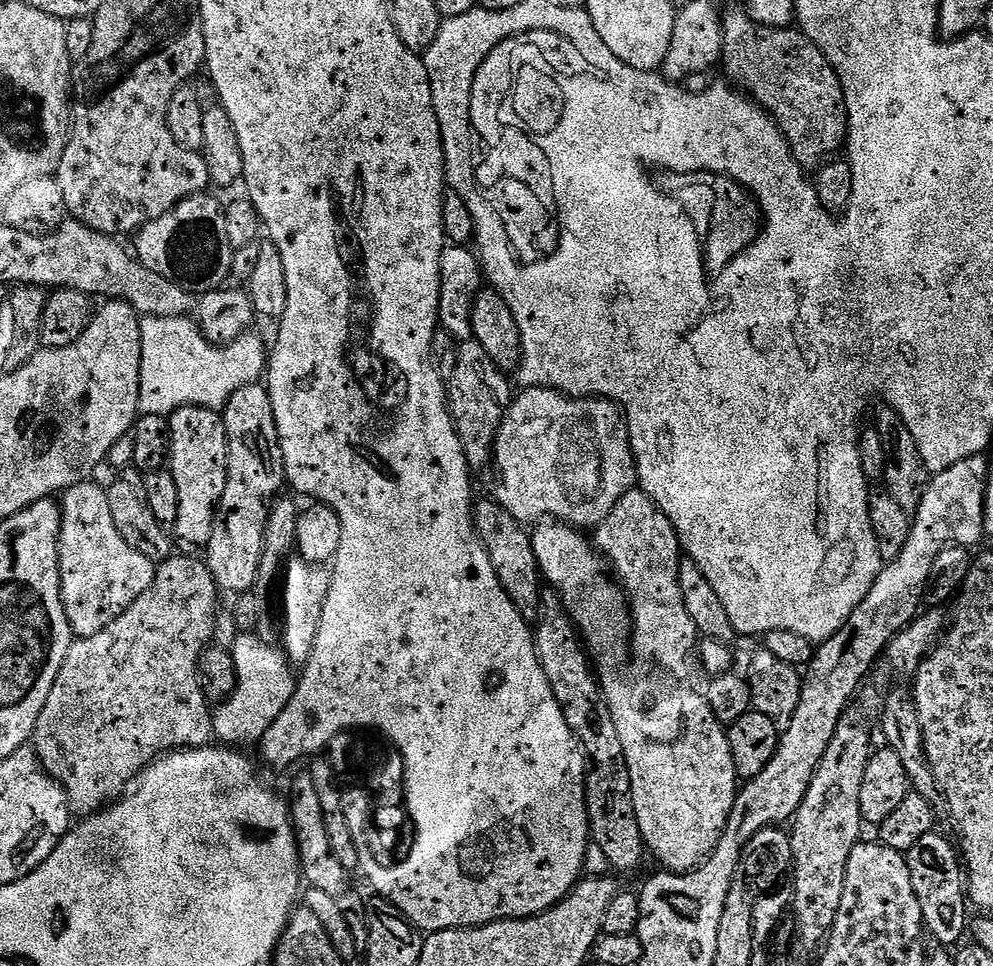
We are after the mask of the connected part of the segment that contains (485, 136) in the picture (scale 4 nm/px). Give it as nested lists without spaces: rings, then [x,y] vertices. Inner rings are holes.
[[[471,90],[471,122],[475,135],[486,144],[488,150],[486,158],[479,163],[476,168],[476,181],[483,189],[495,189],[504,180],[520,180],[526,186],[537,191],[541,203],[545,206],[555,201],[553,186],[556,177],[551,169],[552,156],[548,156],[548,144],[540,140],[540,132],[524,132],[524,136],[516,136],[516,132],[496,132],[492,128],[492,120],[500,120],[500,116],[492,116],[492,112],[504,112],[504,108],[496,108],[488,96],[484,100],[476,100],[476,90]]]

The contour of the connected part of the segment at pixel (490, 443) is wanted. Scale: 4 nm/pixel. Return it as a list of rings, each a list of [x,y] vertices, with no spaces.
[[[464,342],[456,348],[457,366],[446,380],[448,389],[448,408],[452,412],[452,421],[458,438],[464,447],[468,467],[479,470],[493,463],[498,434],[504,415],[514,399],[514,391],[508,385],[509,377],[475,342]]]

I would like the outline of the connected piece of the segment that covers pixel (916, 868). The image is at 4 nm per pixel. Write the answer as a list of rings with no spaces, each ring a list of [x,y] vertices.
[[[933,830],[920,838],[906,855],[910,882],[914,882],[918,906],[922,906],[925,933],[935,943],[953,946],[952,944],[961,943],[959,940],[966,936],[970,928],[969,905],[966,903],[966,876],[962,871],[962,860],[958,855],[957,845],[952,845],[946,837],[939,836],[938,832]]]

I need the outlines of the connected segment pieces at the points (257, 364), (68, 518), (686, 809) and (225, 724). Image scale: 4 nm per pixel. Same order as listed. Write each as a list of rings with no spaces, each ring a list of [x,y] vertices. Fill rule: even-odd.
[[[145,316],[140,321],[140,341],[142,342],[142,354],[140,355],[140,416],[166,416],[171,417],[172,413],[177,412],[180,408],[186,406],[202,406],[203,408],[215,408],[223,410],[228,404],[228,400],[242,386],[257,383],[265,375],[266,365],[269,353],[266,351],[266,344],[259,340],[253,334],[245,334],[237,338],[234,342],[225,344],[212,344],[204,337],[204,333],[200,331],[199,323],[195,319],[188,316],[171,316],[170,318],[162,318],[161,316]]]
[[[85,482],[74,485],[65,491],[62,496],[64,500],[62,499],[62,521],[60,526],[60,589],[62,590],[62,598],[64,599],[66,618],[72,627],[73,637],[76,638],[93,636],[102,631],[106,626],[110,626],[110,622],[117,620],[135,600],[142,598],[142,594],[146,594],[146,590],[150,590],[150,586],[156,577],[157,569],[157,565],[153,560],[146,558],[146,554],[134,550],[134,546],[130,546],[130,542],[126,542],[126,538],[122,538],[122,534],[118,534],[118,526],[114,526],[114,514],[110,514],[110,498],[108,497],[107,487],[103,483],[101,485],[92,483]]]
[[[540,522],[535,525],[534,531],[531,533],[532,545],[534,546],[534,558],[540,567],[540,575],[546,581],[547,587],[559,596],[560,601],[564,604],[569,618],[576,625],[577,633],[590,657],[591,663],[594,665],[595,671],[598,673],[600,681],[600,690],[604,694],[604,701],[608,703],[610,714],[614,718],[614,726],[618,730],[618,738],[622,741],[622,754],[626,754],[626,766],[630,770],[630,786],[634,794],[634,814],[638,814],[638,830],[642,830],[642,838],[644,839],[644,847],[649,853],[656,855],[656,860],[669,872],[690,872],[694,868],[700,867],[712,851],[718,846],[720,835],[724,833],[728,827],[728,819],[730,818],[730,810],[736,801],[736,793],[738,791],[738,777],[736,775],[736,767],[734,766],[734,758],[730,754],[730,742],[725,725],[718,722],[718,718],[714,718],[714,714],[710,710],[707,699],[703,695],[700,696],[696,692],[691,692],[688,688],[679,688],[676,684],[667,684],[663,680],[665,677],[659,671],[643,672],[638,665],[632,664],[634,661],[634,653],[630,647],[632,642],[632,614],[627,596],[624,589],[610,575],[609,565],[603,556],[600,555],[595,543],[591,539],[588,540],[583,531],[577,530],[569,525],[559,522]]]
[[[239,633],[231,653],[237,657],[239,682],[231,698],[215,709],[213,733],[225,745],[244,746],[240,744],[254,744],[264,736],[275,718],[289,704],[298,682],[283,651],[275,645],[262,642],[255,633]]]

